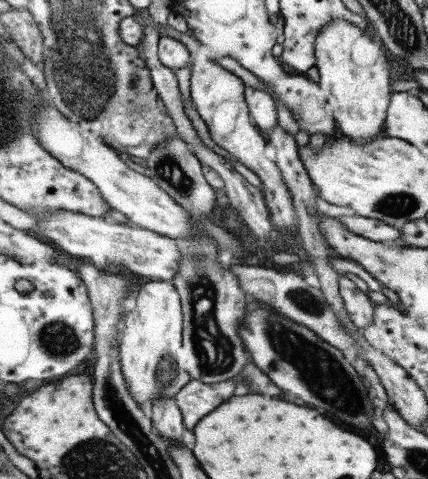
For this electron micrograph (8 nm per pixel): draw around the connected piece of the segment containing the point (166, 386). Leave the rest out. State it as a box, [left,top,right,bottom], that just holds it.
[118,279,191,404]

